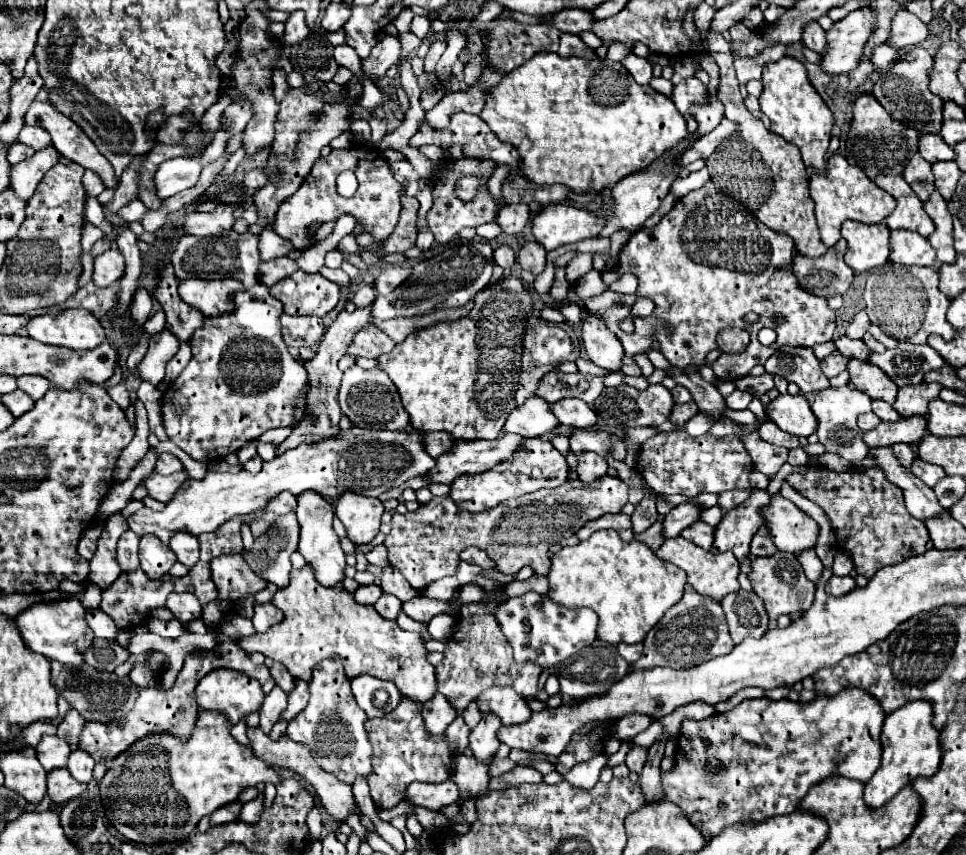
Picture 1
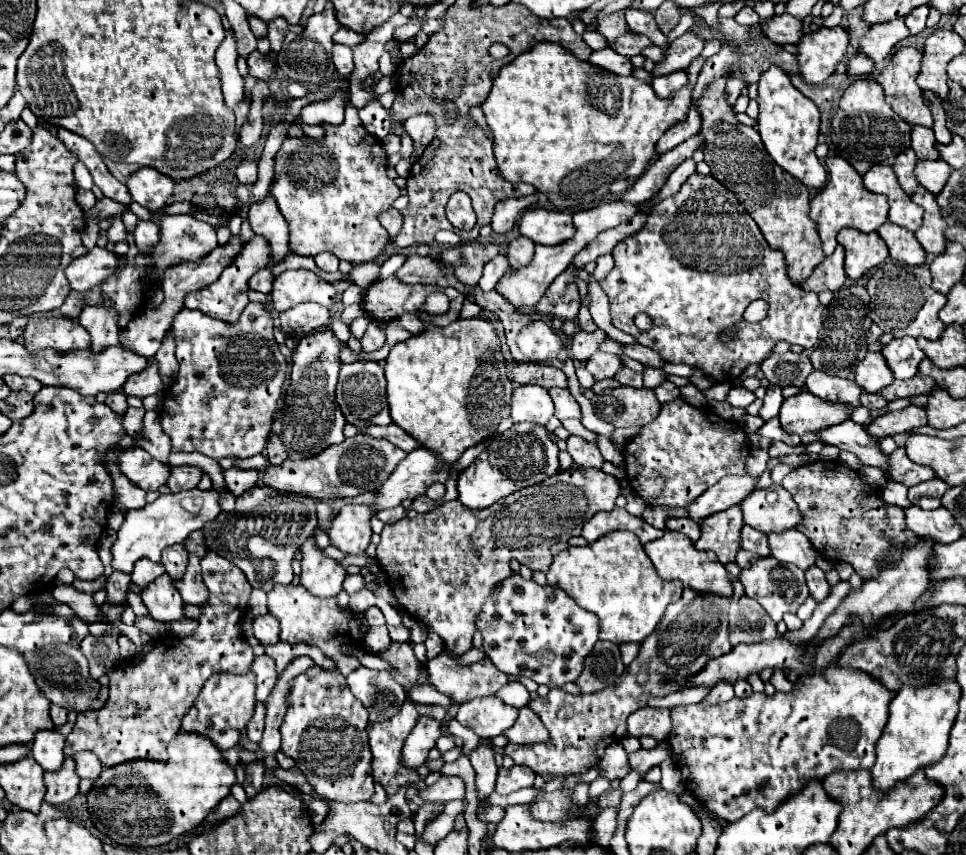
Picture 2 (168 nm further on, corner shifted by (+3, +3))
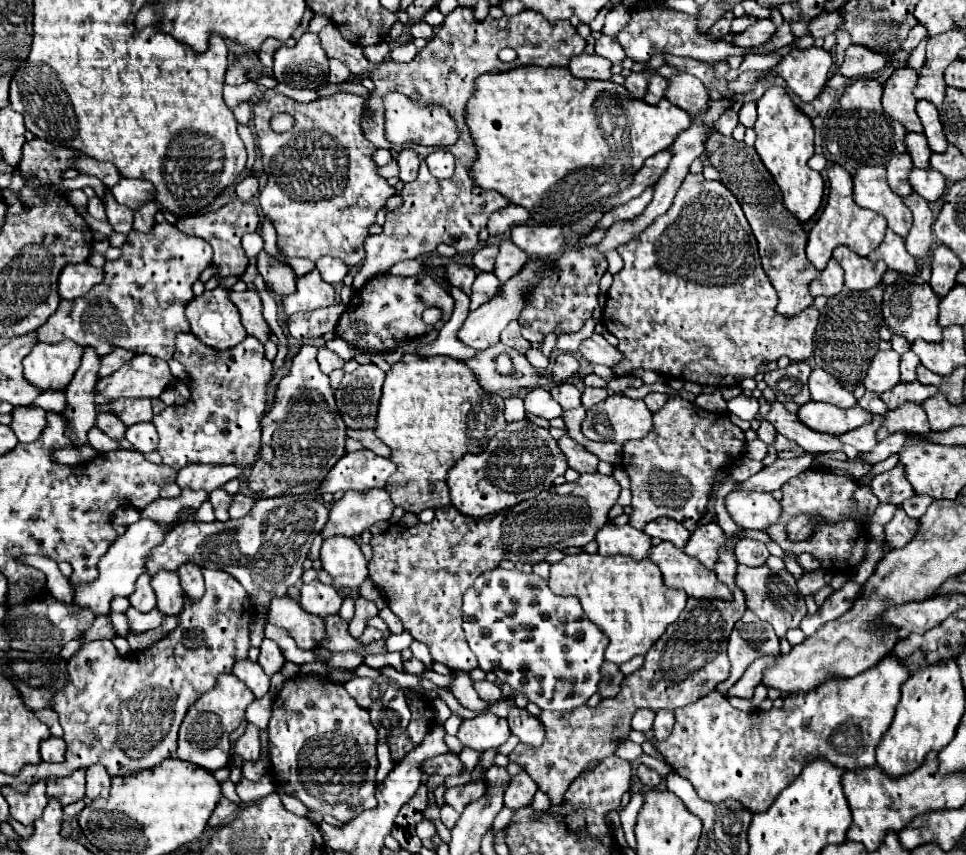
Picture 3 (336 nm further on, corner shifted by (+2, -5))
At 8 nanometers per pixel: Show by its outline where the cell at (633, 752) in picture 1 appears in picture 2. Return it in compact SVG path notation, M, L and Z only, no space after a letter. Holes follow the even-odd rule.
M660 742L652 750L642 748L634 754L630 754L630 766L632 766L632 770L636 770L640 774L646 774L650 768L658 766L666 758L670 758L670 746L668 746L668 742Z

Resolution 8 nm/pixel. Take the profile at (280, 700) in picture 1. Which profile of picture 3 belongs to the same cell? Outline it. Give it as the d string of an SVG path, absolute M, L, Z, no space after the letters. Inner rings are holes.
M247 724L247 730L245 730L245 734L237 740L233 752L239 754L239 756L243 756L245 760L257 760L257 758L259 758L261 740L259 740L259 728L257 728L255 724Z

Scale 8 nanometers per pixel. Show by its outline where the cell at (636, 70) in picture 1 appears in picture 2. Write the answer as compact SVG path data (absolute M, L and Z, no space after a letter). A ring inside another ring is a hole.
M602 48L602 50L594 50L590 56L590 64L596 68L604 68L608 72L614 72L618 76L630 76L632 74L632 64L626 56L616 54L610 48Z

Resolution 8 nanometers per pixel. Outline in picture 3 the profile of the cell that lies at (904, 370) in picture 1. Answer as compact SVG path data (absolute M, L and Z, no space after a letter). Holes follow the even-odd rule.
M913 350L905 352L901 356L901 382L913 382L917 376L915 376L915 368L919 366L919 358Z

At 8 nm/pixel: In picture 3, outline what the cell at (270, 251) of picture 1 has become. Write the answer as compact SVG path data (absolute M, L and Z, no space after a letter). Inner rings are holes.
M217 286L215 290L207 290L201 296L193 298L185 310L185 316L191 324L191 332L195 336L199 336L199 340L203 344L209 344L211 348L217 348L217 350L233 348L247 336L245 328L241 324L241 314L239 314L237 306L229 300L229 292L231 290L227 290L223 286Z

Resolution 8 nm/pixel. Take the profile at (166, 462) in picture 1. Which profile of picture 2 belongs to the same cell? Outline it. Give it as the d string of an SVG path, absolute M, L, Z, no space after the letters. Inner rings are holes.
M146 412L142 424L144 426L142 426L140 436L136 438L136 446L146 450L148 454L152 454L152 458L156 458L160 462L168 462L170 438L164 434L164 430L160 426L158 412Z

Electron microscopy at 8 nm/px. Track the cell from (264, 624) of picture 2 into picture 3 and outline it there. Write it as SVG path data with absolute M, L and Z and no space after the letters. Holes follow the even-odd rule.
M263 638L261 646L259 646L261 654L259 654L259 664L263 666L263 670L273 676L275 672L279 672L285 664L285 658L283 658L283 652L281 648L277 646L277 642L269 640L269 638Z

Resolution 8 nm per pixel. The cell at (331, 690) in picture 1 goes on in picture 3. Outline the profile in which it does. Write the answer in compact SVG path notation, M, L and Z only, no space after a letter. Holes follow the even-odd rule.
M291 678L279 692L273 714L269 720L269 752L273 760L271 776L283 790L297 796L309 810L319 814L331 814L339 822L351 820L363 810L375 808L375 772L377 772L377 732L369 720L369 714L357 706L357 702L345 692L345 686L333 680L319 678Z

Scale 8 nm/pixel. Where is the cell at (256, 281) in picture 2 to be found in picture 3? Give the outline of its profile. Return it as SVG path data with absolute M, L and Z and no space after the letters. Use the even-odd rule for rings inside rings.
M245 290L245 292L231 292L229 298L241 312L241 322L247 328L247 334L257 336L261 342L267 342L271 330L263 318L263 306L261 298L255 290Z

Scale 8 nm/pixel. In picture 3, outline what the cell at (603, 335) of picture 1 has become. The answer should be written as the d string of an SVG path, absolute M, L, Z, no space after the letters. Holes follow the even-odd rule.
M561 352L557 358L555 358L555 364L553 364L553 370L551 370L551 380L553 382L563 382L565 378L577 374L581 362L575 354L569 354L569 352Z

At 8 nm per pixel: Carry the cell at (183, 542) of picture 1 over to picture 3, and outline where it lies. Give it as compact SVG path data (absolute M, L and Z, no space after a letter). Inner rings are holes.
M159 570L153 576L151 584L153 584L153 590L157 592L157 608L161 608L161 612L167 612L167 614L179 614L185 602L185 592L179 584L177 572Z

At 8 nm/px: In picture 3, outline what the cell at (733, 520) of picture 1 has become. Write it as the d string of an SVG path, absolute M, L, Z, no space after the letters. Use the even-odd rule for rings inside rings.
M711 522L711 524L699 526L691 534L689 544L683 548L683 552L697 558L705 568L713 570L719 560L719 550L721 546L725 546L725 542L727 542L725 532L719 528L717 522Z

